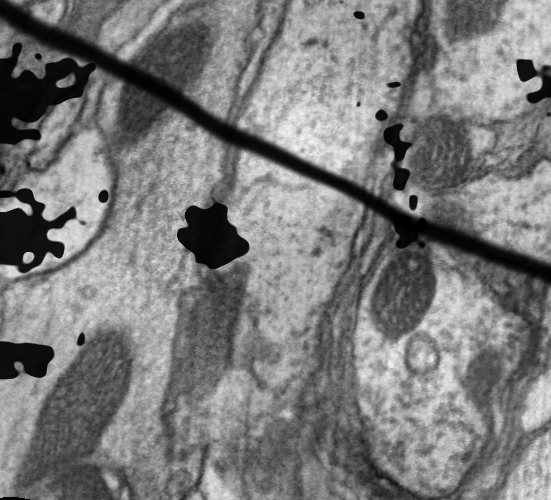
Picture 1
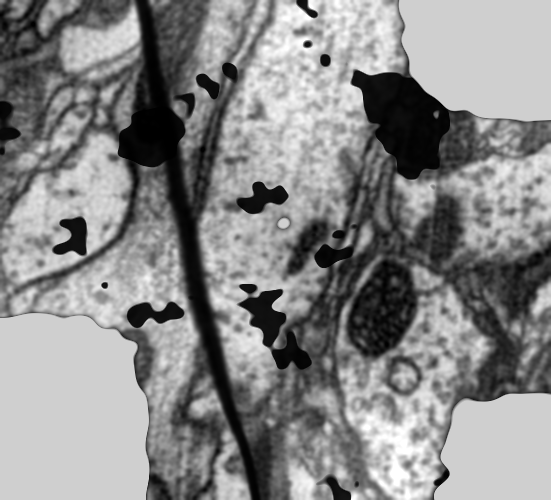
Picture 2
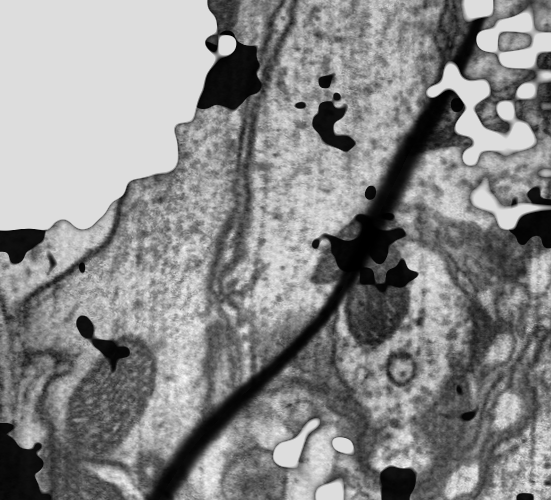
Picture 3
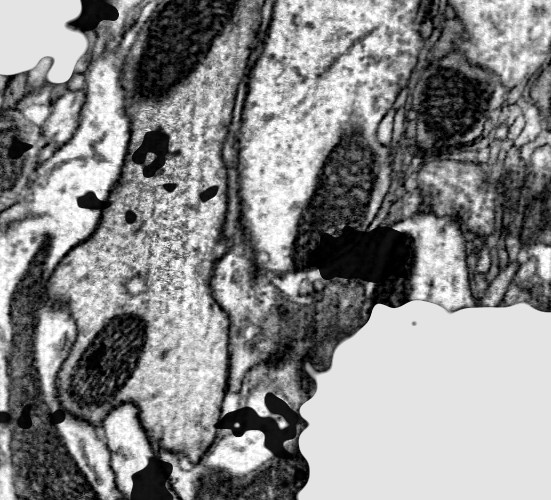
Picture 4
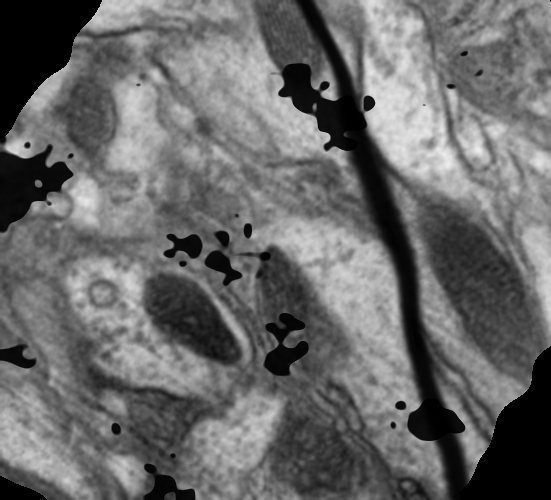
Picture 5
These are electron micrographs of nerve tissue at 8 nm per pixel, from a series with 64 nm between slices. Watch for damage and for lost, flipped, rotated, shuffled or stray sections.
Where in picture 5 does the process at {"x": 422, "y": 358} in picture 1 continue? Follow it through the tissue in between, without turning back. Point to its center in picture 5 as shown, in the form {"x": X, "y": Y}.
{"x": 101, "y": 293}

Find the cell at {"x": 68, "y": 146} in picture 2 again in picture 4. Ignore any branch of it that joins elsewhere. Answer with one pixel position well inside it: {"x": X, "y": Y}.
{"x": 59, "y": 129}

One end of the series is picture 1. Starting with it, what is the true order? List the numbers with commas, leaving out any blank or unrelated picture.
1, 2, 3, 5, 4

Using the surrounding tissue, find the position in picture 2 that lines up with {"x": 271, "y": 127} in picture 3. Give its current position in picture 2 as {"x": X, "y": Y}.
{"x": 238, "y": 121}

